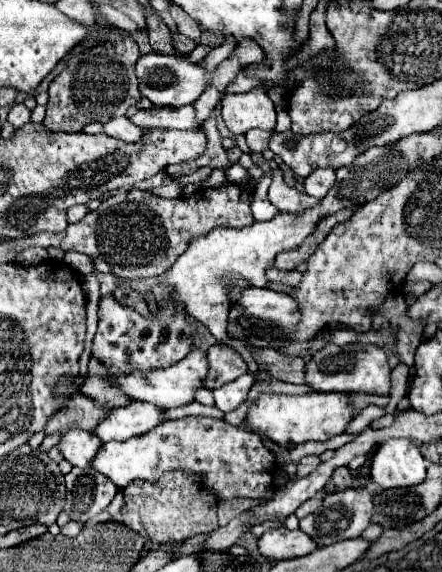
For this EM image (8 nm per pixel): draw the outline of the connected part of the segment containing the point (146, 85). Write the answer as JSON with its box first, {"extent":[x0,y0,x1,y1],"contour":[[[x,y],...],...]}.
{"extent":[136,53,210,107],"contour":[[[148,53],[138,59],[136,65],[136,77],[138,77],[138,89],[142,97],[150,99],[154,107],[182,107],[194,103],[200,93],[208,87],[210,75],[206,77],[202,65],[194,65],[182,57],[174,55],[160,55],[160,53]]]}

